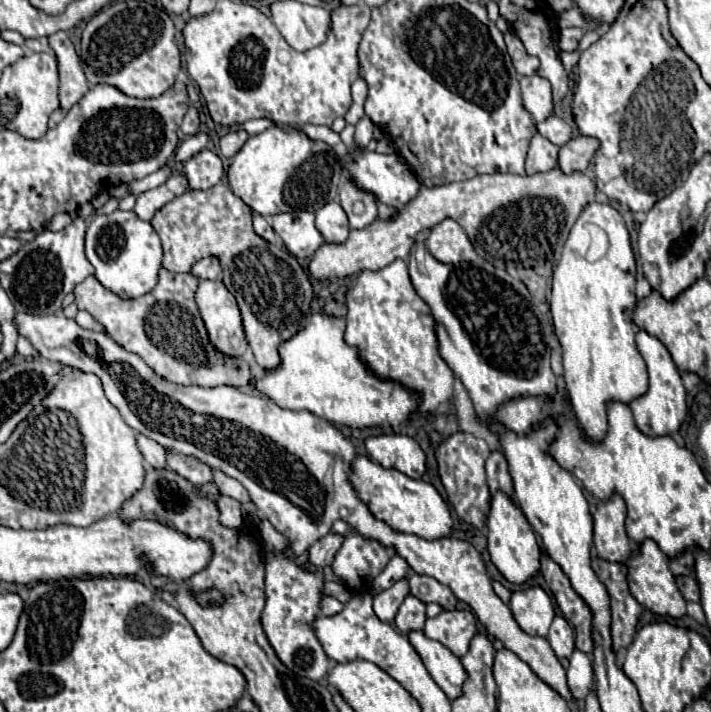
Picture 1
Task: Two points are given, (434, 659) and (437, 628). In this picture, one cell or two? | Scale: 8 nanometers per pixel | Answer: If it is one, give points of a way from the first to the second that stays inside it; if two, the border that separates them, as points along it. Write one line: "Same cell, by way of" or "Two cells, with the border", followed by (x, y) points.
Two cells, with the border (423, 631), (428, 638), (440, 642), (440, 644), (446, 646), (452, 654), (455, 654), (460, 659)

